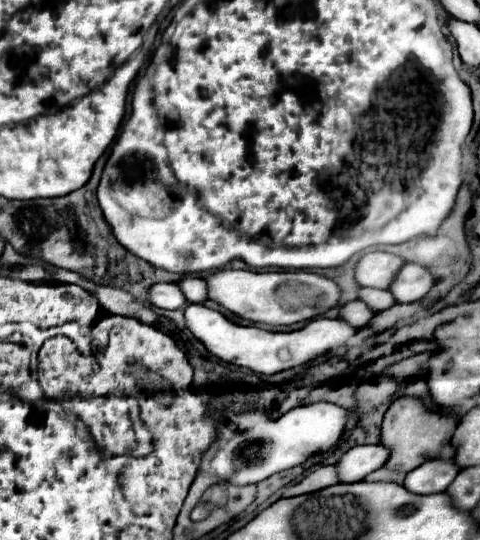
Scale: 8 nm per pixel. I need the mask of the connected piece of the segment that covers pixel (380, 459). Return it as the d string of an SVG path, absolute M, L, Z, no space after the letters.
M381 444L349 448L335 464L339 482L353 484L357 480L363 480L367 474L381 468L387 462L387 456L389 456L389 450L385 450Z

